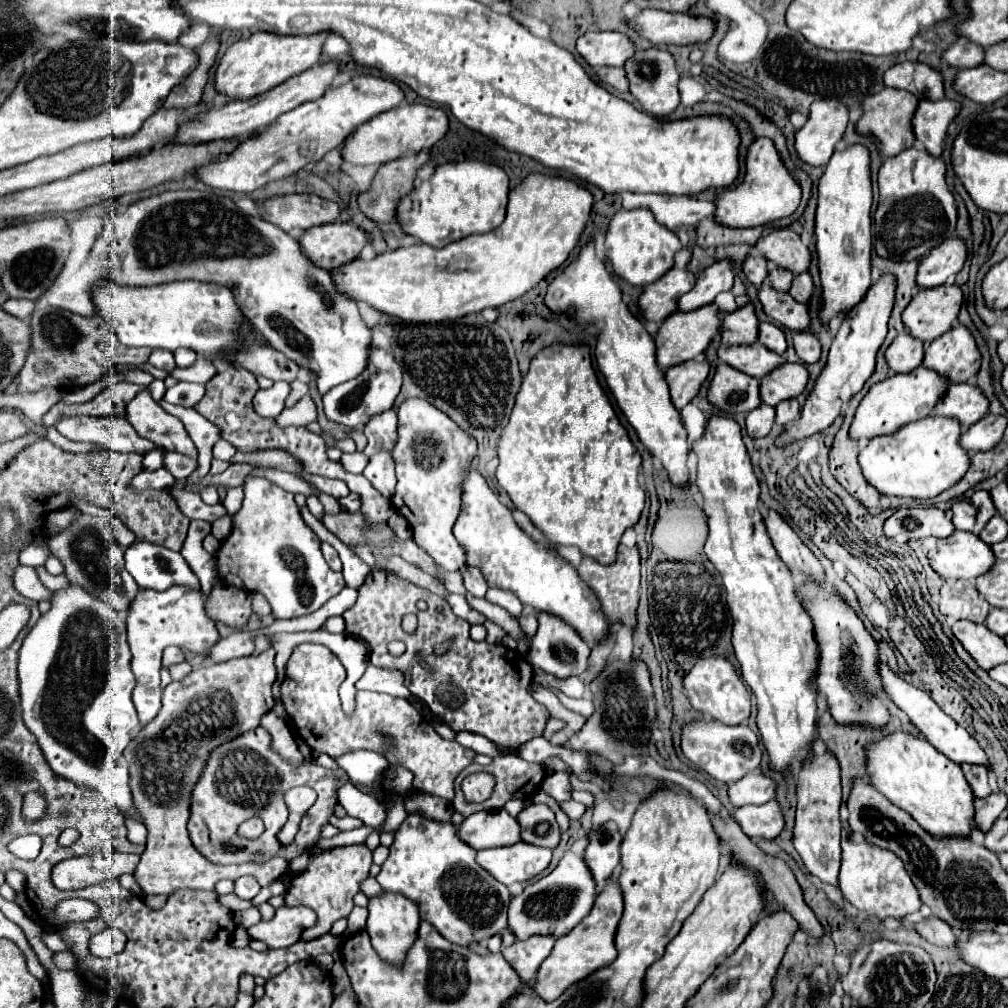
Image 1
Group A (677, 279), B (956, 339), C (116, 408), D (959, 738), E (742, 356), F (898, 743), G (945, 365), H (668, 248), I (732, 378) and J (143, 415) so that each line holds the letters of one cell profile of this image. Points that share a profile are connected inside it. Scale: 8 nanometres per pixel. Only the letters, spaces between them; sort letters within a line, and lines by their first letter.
A
B G
C
D
E
F
H
I
J

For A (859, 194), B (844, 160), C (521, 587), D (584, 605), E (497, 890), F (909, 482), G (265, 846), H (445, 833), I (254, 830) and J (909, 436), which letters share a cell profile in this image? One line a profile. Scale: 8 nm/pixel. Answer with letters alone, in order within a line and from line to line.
A B
C D
E H
F J
G
I

